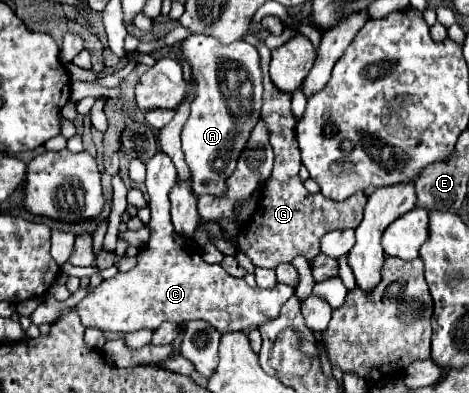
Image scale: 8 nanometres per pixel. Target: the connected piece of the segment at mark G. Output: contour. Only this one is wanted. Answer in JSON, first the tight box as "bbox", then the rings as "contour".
{"bbox":[238,34,368,268],"contour":[[[248,34],[244,40],[254,44],[260,52],[260,60],[262,60],[260,68],[264,74],[262,76],[264,78],[262,80],[264,82],[262,120],[270,134],[270,144],[272,144],[276,156],[274,156],[274,170],[262,188],[262,202],[260,202],[260,210],[258,210],[260,220],[250,220],[240,230],[238,246],[254,264],[260,264],[264,268],[276,268],[276,264],[292,262],[292,258],[298,254],[304,254],[308,260],[312,260],[312,256],[320,254],[320,236],[324,236],[326,232],[332,232],[332,230],[358,228],[368,198],[364,196],[364,192],[356,192],[344,202],[334,202],[334,200],[328,200],[326,196],[322,196],[320,192],[310,194],[304,188],[304,184],[298,176],[302,160],[300,160],[298,142],[294,138],[296,120],[290,112],[292,94],[284,94],[278,88],[274,88],[274,84],[268,76],[270,50],[264,44],[260,44],[252,34]]]}

